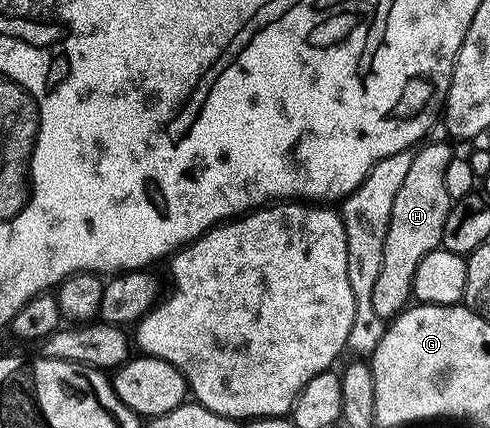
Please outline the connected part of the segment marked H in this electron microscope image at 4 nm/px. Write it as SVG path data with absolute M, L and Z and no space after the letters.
M426 142L414 154L405 184L399 189L399 197L395 197L383 253L383 273L375 281L375 313L386 321L396 319L410 306L419 265L423 265L432 251L442 250L443 229L447 229L447 217L455 202L455 196L449 192L449 170L453 167L451 148L449 143Z

